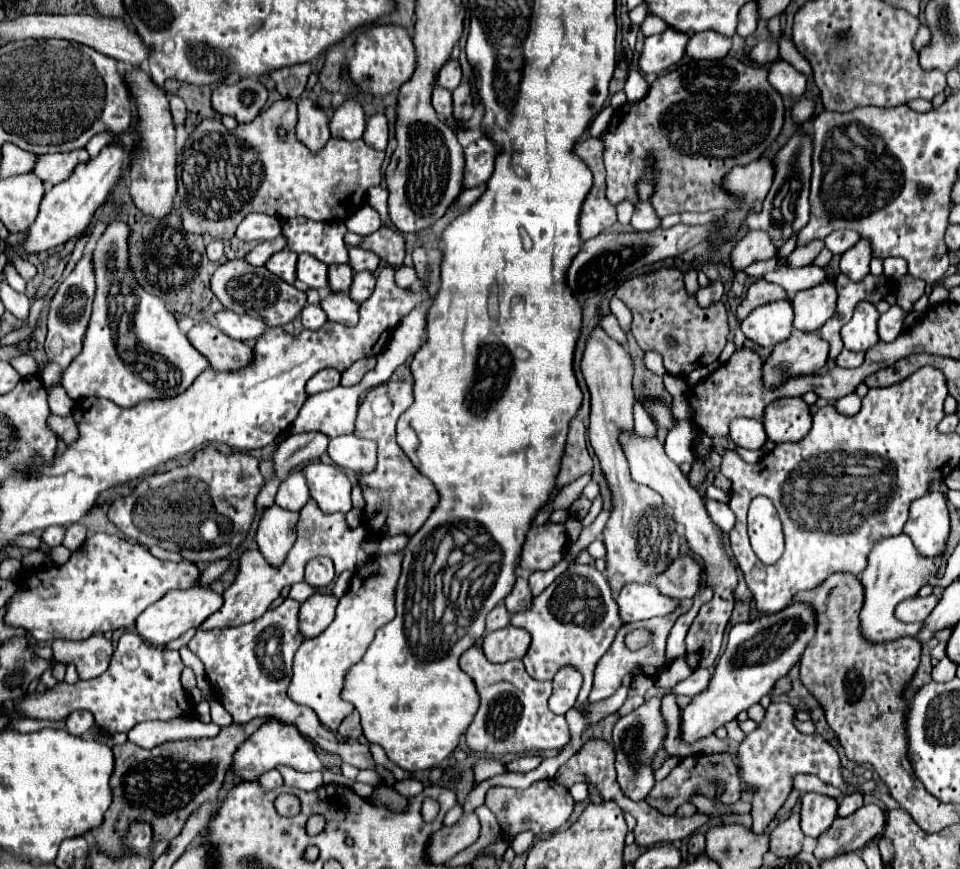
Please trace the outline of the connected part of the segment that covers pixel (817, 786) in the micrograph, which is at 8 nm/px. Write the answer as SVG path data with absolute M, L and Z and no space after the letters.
M799 773L793 777L793 789L799 791L799 793L809 793L809 791L815 791L815 793L823 793L823 795L831 795L831 797L839 797L841 791L829 783L823 783L819 777L813 777L813 775L805 775L805 773Z

